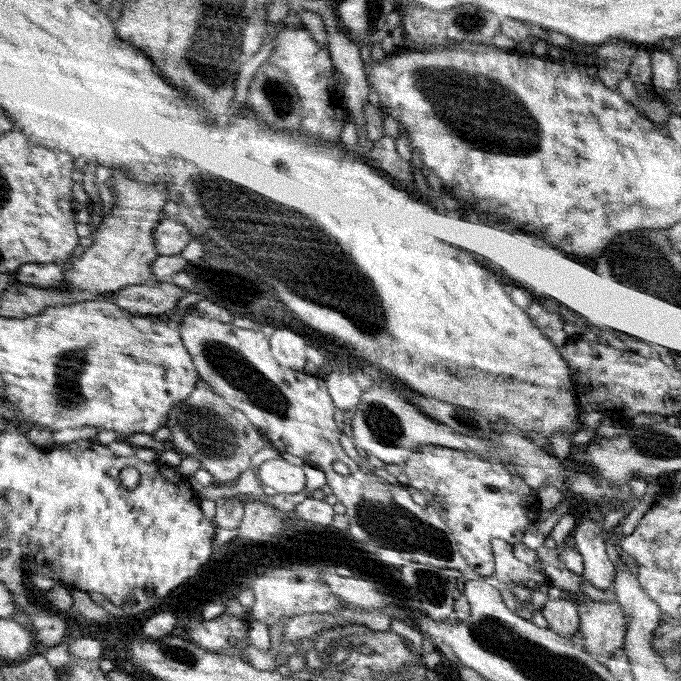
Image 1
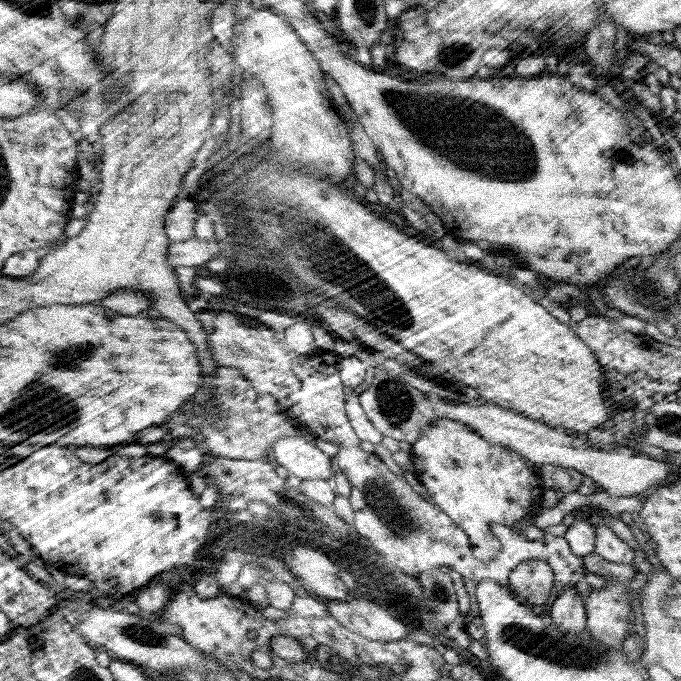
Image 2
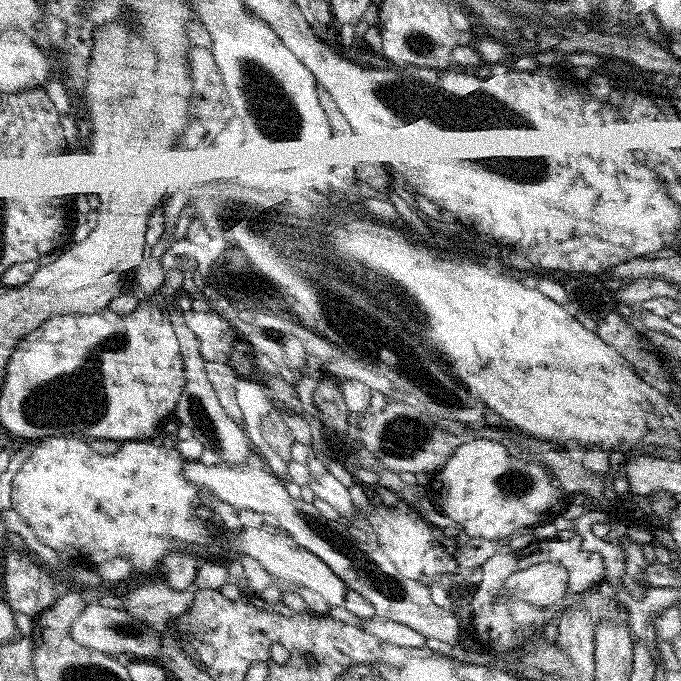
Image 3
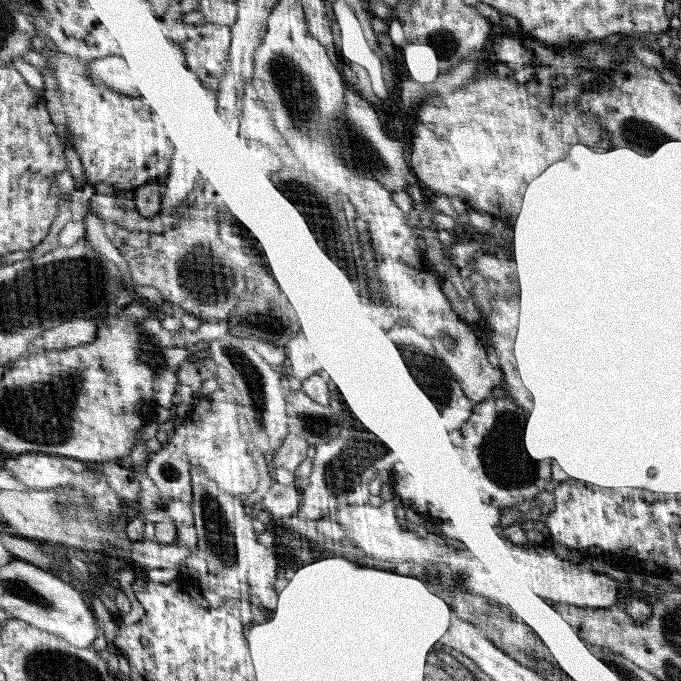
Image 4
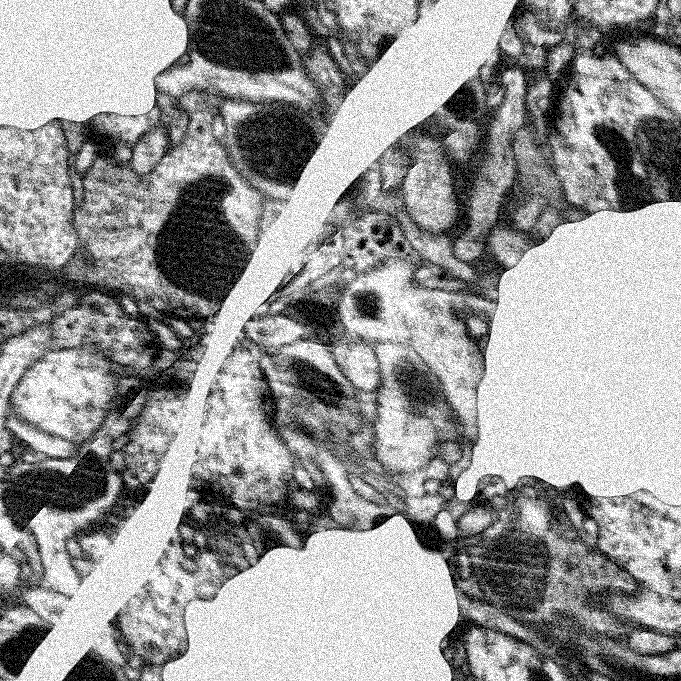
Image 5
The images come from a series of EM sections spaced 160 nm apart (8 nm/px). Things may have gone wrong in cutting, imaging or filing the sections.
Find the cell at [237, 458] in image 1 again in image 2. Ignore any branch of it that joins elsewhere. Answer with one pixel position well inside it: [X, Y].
[237, 430]

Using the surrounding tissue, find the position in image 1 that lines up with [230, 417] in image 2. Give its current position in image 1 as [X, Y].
[223, 437]

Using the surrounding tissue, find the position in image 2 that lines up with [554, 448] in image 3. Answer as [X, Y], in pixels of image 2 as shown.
[528, 438]

